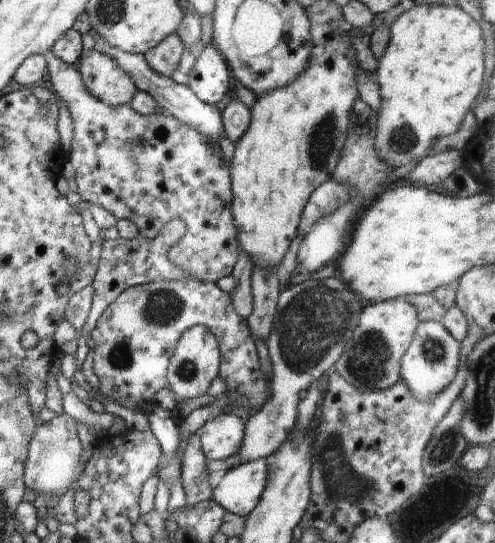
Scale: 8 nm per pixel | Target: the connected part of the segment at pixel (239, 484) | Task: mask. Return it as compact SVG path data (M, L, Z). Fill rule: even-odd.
M259 459L251 462L241 463L239 466L230 468L221 480L216 480L213 487L212 500L219 503L219 506L226 512L247 518L251 511L255 509L255 505L261 500L261 495L265 491L265 483L267 483L267 461Z

